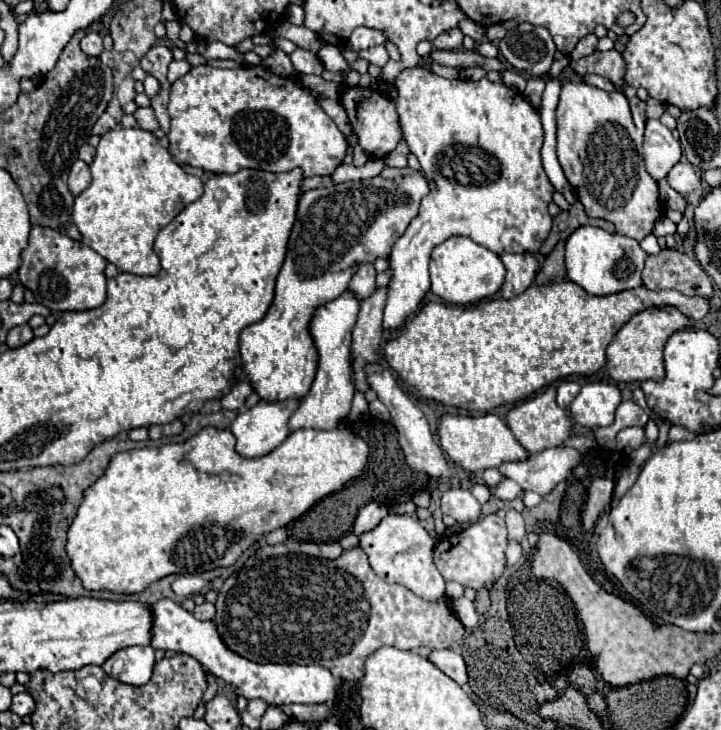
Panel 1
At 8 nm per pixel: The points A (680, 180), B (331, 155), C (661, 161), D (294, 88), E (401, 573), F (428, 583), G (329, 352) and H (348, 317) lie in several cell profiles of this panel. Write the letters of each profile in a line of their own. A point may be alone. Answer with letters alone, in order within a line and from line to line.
A
B D
C
E F
G H

